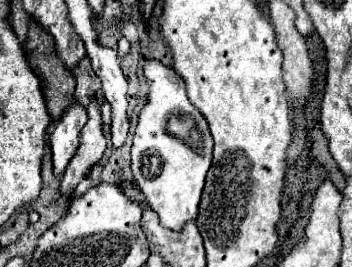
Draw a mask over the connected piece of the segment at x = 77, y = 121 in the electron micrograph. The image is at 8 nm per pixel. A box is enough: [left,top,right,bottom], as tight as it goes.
[50,102,86,176]

